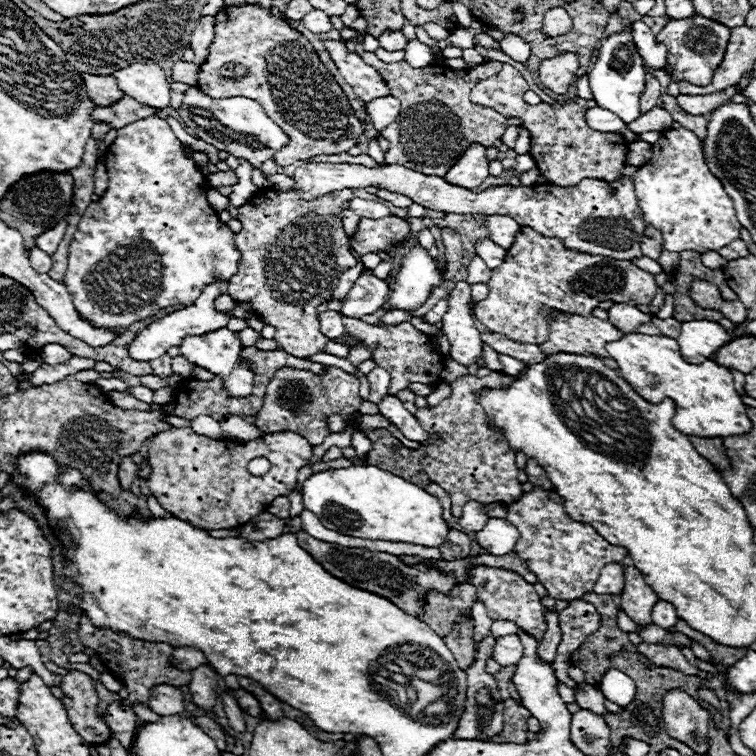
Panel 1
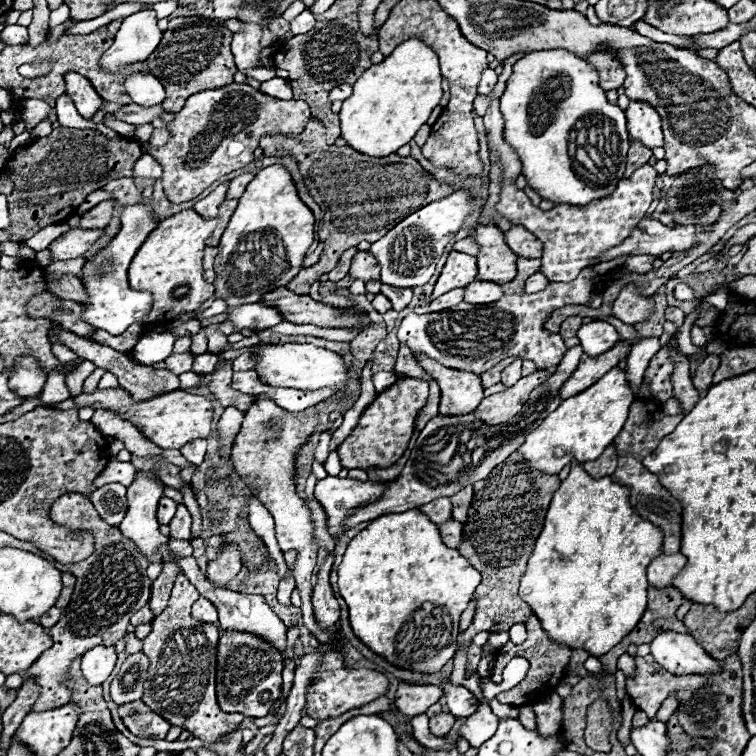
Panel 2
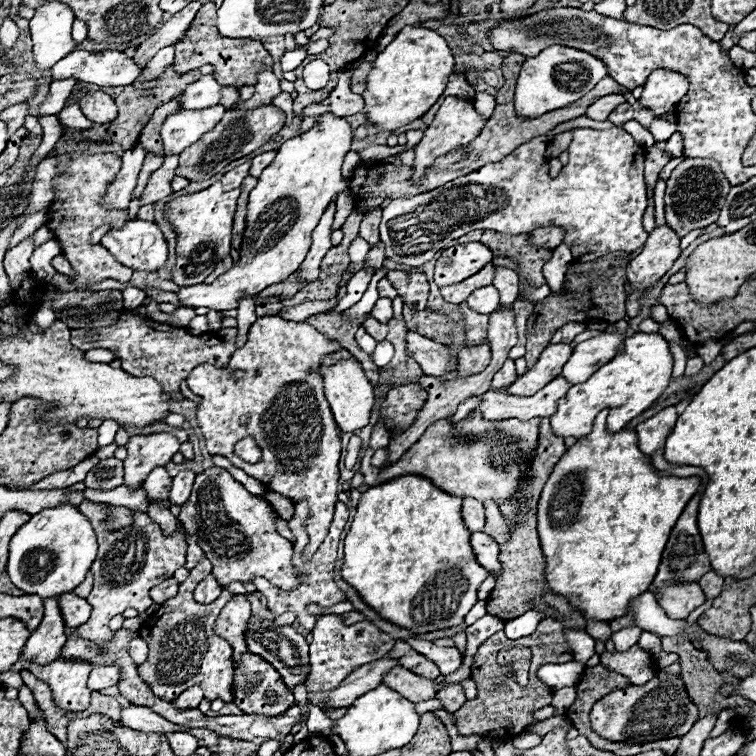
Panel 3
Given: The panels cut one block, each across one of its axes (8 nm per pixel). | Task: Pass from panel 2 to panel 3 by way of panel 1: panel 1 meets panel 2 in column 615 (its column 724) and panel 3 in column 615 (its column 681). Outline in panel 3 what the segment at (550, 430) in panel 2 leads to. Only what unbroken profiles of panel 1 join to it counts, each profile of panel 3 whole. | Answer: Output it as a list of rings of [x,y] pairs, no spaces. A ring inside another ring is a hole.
[[[636,332],[634,336],[624,338],[622,346],[622,352],[618,352],[608,364],[596,370],[596,374],[590,376],[584,384],[572,386],[568,394],[558,402],[558,410],[556,414],[552,414],[552,430],[562,438],[580,438],[582,434],[588,434],[592,430],[596,414],[604,408],[610,410],[608,430],[618,432],[630,420],[648,410],[668,388],[674,356],[662,334]]]

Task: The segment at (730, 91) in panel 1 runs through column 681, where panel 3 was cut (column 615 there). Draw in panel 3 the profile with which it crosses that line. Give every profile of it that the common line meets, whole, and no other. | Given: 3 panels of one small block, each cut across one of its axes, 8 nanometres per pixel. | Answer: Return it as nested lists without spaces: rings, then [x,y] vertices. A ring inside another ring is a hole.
[[[608,94],[608,96],[602,96],[602,98],[598,98],[594,104],[588,106],[586,116],[592,118],[592,120],[598,120],[598,122],[608,120],[610,110],[612,110],[614,104],[618,104],[618,102],[624,102],[624,96],[620,96],[620,94]]]

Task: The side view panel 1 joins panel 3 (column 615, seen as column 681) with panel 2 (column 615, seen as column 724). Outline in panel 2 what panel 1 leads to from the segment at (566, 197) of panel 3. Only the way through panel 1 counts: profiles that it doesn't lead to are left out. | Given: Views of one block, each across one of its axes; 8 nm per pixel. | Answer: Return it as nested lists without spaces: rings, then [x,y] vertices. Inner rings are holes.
[[[492,100],[488,112],[484,114],[484,126],[490,132],[490,136],[488,136],[490,144],[494,146],[496,154],[500,156],[502,170],[504,170],[504,188],[502,188],[500,202],[496,204],[494,212],[500,212],[500,216],[510,218],[512,224],[520,224],[528,232],[538,236],[538,240],[544,244],[540,272],[546,274],[546,278],[550,282],[572,282],[580,274],[582,268],[592,266],[592,260],[600,252],[606,252],[610,248],[618,246],[622,240],[626,240],[630,236],[630,230],[638,226],[638,222],[644,218],[646,210],[650,208],[656,170],[650,164],[644,164],[642,168],[638,168],[632,174],[632,178],[620,180],[618,190],[608,198],[596,200],[582,208],[560,204],[560,206],[554,206],[550,212],[542,212],[540,208],[530,204],[528,196],[522,190],[518,190],[514,186],[516,178],[520,176],[520,160],[502,138],[504,118],[500,114],[498,100]]]

